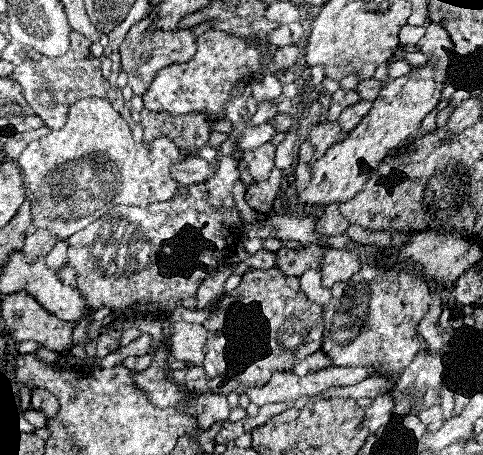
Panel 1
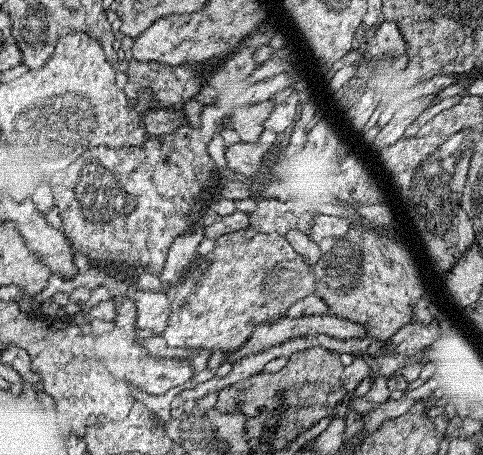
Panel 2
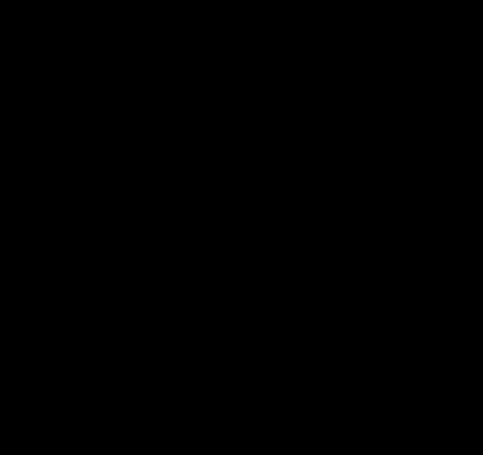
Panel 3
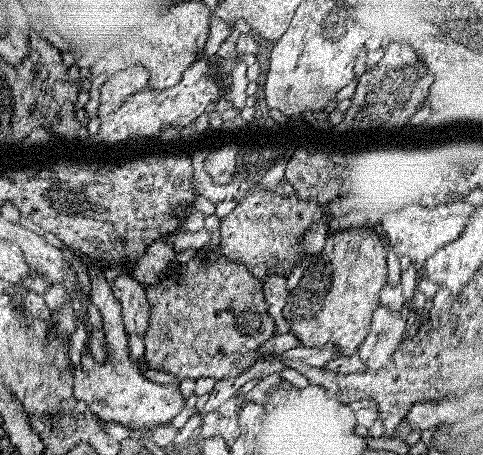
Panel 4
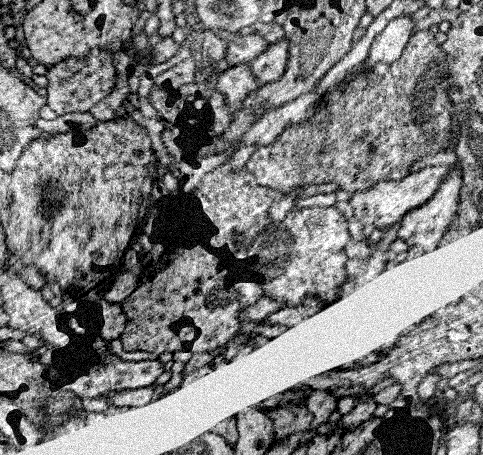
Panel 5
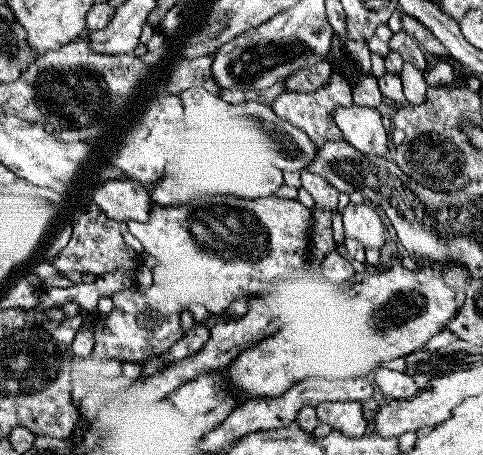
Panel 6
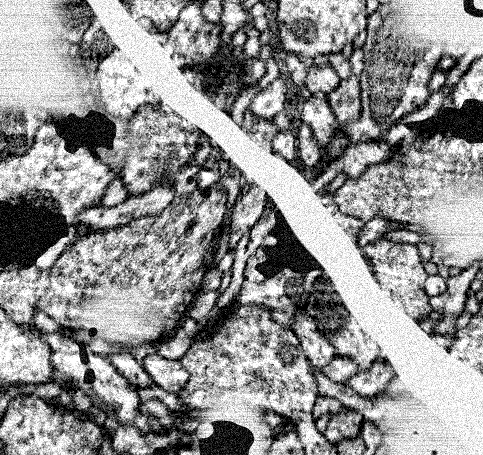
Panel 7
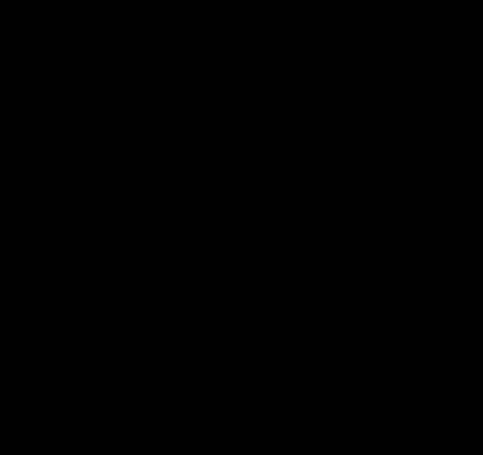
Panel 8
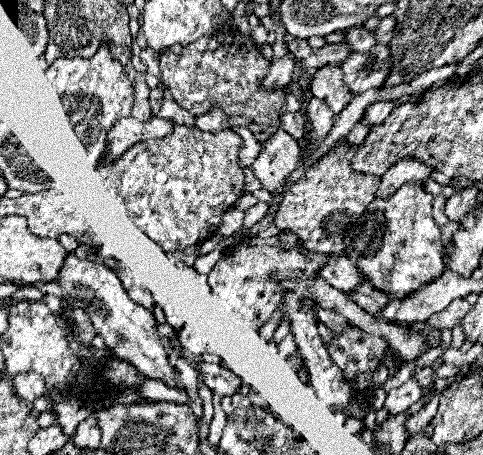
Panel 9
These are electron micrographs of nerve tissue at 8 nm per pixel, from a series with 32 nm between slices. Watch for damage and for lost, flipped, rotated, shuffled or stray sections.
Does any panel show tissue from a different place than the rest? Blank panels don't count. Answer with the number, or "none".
6

